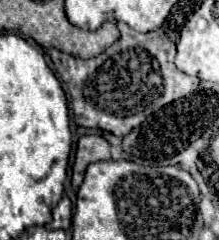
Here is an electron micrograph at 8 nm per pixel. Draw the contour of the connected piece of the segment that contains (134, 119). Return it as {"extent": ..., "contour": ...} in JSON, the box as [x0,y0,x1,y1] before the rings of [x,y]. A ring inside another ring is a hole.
{"extent":[48,21,200,137],"contour":[[[116,21],[116,27],[120,31],[120,39],[96,57],[82,59],[58,49],[50,49],[48,55],[56,73],[68,87],[74,121],[88,129],[100,129],[114,133],[116,137],[124,137],[158,109],[198,91],[200,79],[184,75],[174,65],[176,43],[164,29],[144,35],[122,21]]]}

